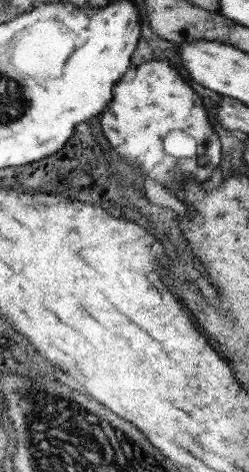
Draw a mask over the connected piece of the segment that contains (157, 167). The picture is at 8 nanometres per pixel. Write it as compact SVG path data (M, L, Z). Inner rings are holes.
M149 61L139 65L134 79L120 80L115 85L111 103L101 113L101 126L110 141L112 149L122 159L134 159L138 167L144 167L152 180L166 187L168 191L180 191L186 181L180 175L192 175L200 183L208 181L212 171L220 163L220 139L208 119L200 95L184 80L180 71L168 61Z

